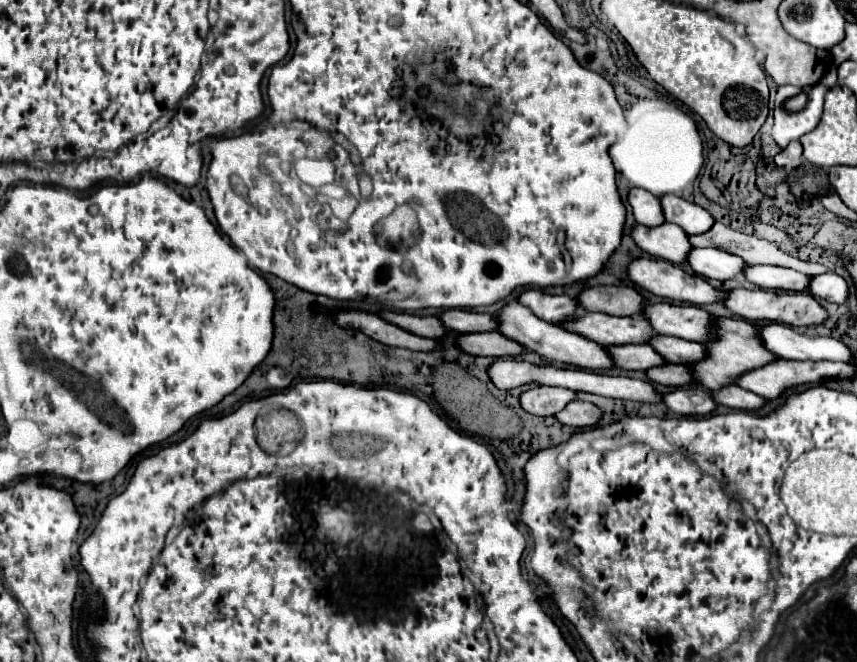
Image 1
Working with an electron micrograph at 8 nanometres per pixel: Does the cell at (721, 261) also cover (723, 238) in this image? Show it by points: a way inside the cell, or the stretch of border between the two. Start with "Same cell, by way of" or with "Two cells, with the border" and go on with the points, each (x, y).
Two cells, with the border (694, 248), (718, 248), (718, 250), (742, 257), (743, 261), (746, 261), (749, 265)

